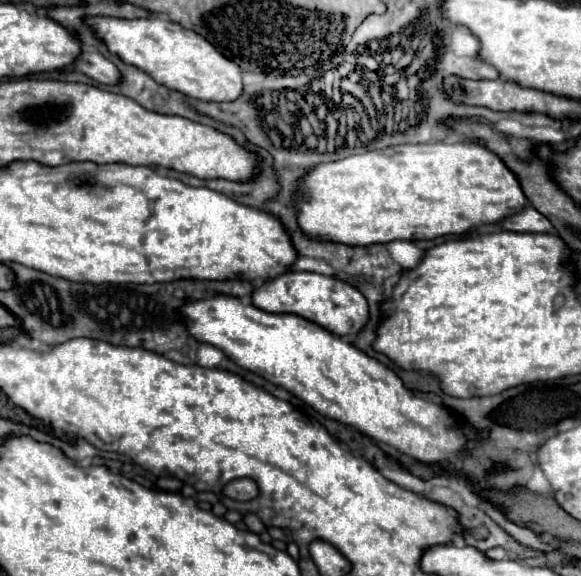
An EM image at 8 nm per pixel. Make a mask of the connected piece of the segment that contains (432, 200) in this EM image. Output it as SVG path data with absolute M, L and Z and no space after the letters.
M472 141L396 145L352 155L334 163L322 163L304 179L304 191L308 193L308 199L298 205L298 223L306 235L322 241L362 247L398 239L432 241L442 235L464 235L480 225L500 223L528 205L528 197L524 195L520 181L506 163L482 143Z

